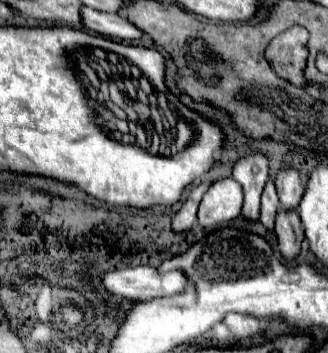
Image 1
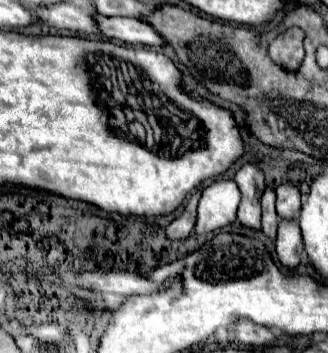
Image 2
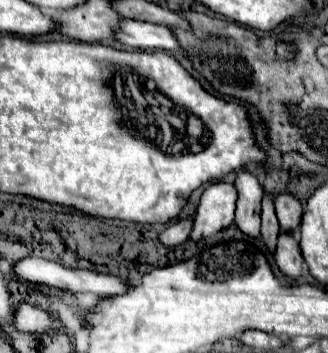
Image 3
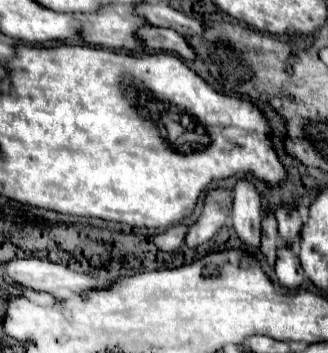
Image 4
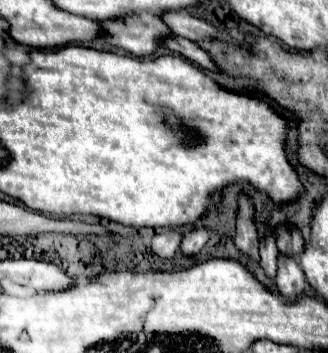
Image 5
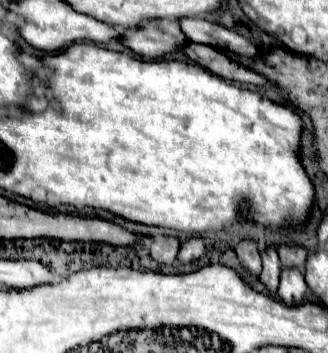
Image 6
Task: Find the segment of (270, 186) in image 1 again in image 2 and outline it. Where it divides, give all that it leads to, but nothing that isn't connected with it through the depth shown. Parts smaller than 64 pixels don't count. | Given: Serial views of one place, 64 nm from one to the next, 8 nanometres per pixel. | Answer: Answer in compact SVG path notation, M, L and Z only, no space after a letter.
M266 188L266 192L262 194L262 232L270 240L276 240L276 230L278 230L278 214L274 210L274 200L276 200L274 190Z

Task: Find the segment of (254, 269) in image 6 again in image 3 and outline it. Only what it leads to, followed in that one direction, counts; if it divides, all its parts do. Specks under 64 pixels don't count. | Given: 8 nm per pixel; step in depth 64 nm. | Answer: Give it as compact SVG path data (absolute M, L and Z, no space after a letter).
M240 172L234 186L238 190L234 224L238 226L242 234L246 234L252 240L258 240L260 238L260 202L264 196L262 186L248 172Z

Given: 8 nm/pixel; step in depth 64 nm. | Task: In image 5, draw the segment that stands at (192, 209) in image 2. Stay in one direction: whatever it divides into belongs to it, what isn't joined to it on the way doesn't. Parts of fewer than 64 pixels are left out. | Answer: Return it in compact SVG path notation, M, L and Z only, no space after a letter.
M174 230L170 232L162 232L162 234L156 234L152 238L152 252L160 258L174 258L178 248L180 248L180 242L182 242L182 236Z

